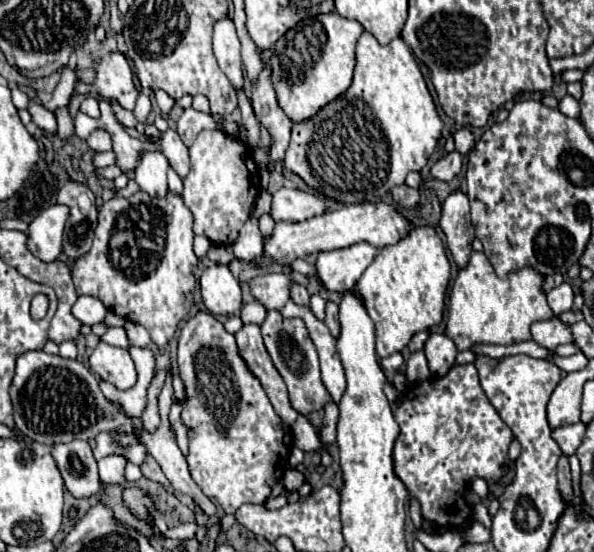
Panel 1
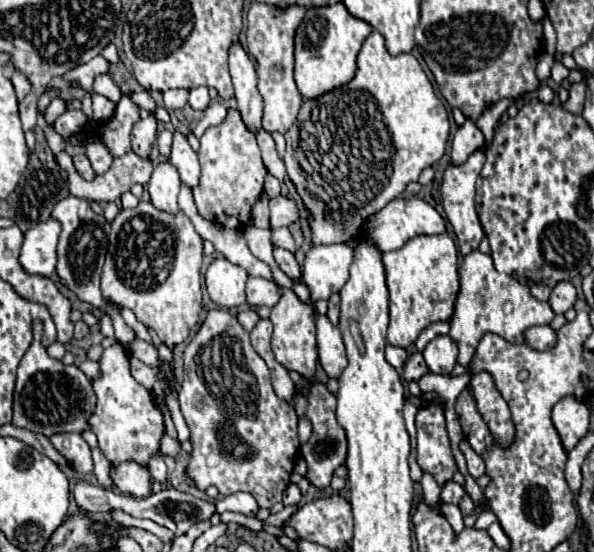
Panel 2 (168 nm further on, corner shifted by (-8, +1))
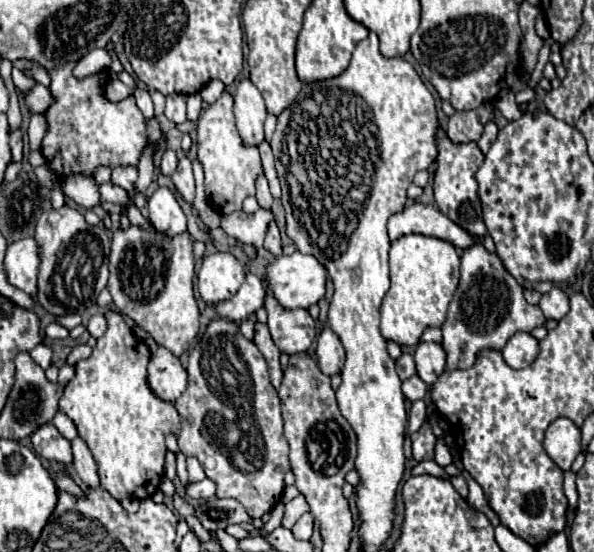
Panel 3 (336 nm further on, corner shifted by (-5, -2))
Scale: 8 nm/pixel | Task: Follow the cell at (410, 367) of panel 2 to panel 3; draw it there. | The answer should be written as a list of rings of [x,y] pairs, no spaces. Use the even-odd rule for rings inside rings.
[[[402,353],[402,355],[396,359],[396,371],[398,371],[398,375],[400,375],[402,381],[408,379],[408,377],[412,377],[412,375],[416,373],[416,365],[414,365],[412,355]]]

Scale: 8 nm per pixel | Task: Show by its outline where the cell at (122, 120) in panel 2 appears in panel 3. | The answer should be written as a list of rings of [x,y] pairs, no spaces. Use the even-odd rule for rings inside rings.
[[[66,63],[66,65],[58,67],[58,69],[48,69],[48,75],[50,75],[50,87],[48,89],[54,95],[54,103],[44,113],[48,129],[46,129],[46,135],[42,139],[40,153],[46,159],[46,165],[56,175],[58,181],[62,181],[66,175],[74,175],[74,173],[92,177],[94,171],[98,167],[102,167],[102,165],[106,165],[106,167],[134,165],[136,167],[140,157],[142,157],[142,151],[146,149],[146,145],[150,141],[146,137],[146,119],[142,117],[140,109],[136,107],[134,97],[130,95],[128,99],[112,103],[104,95],[104,87],[106,87],[106,83],[110,79],[108,69],[78,79],[78,77],[72,75],[74,67],[76,67],[76,63]]]

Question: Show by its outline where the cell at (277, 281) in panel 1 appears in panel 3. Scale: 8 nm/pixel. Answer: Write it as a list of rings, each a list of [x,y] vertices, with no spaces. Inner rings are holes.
[[[248,273],[238,293],[228,301],[216,303],[214,309],[222,319],[240,323],[264,305],[264,297],[266,297],[266,289],[264,289],[262,279],[256,277],[254,273]]]

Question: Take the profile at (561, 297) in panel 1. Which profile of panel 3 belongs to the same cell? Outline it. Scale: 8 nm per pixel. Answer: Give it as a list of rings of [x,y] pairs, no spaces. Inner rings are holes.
[[[554,287],[550,293],[542,295],[538,307],[540,307],[542,313],[546,315],[546,319],[554,319],[554,321],[560,321],[560,319],[568,313],[568,309],[570,309],[568,297],[566,297],[564,291],[558,289],[558,287]]]

